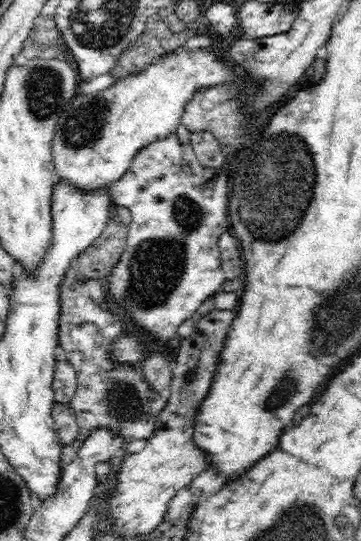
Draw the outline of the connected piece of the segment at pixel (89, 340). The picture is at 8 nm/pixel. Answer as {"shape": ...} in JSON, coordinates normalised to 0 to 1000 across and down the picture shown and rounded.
{"shape":[[[199,501],[183,508],[163,532],[163,564],[169,564],[169,588],[163,588],[163,654],[166,662],[202,675],[213,697],[213,719],[202,736],[188,745],[216,780],[216,806],[197,821],[177,823],[169,834],[166,863],[197,858],[213,843],[247,799],[258,791],[299,791],[307,799],[341,808],[349,821],[368,813],[407,813],[429,795],[429,780],[440,762],[463,747],[463,730],[438,726],[404,706],[391,678],[313,667],[307,660],[307,636],[346,614],[341,586],[332,588],[305,571],[294,534],[274,527],[266,518],[222,518],[199,510]]]}

